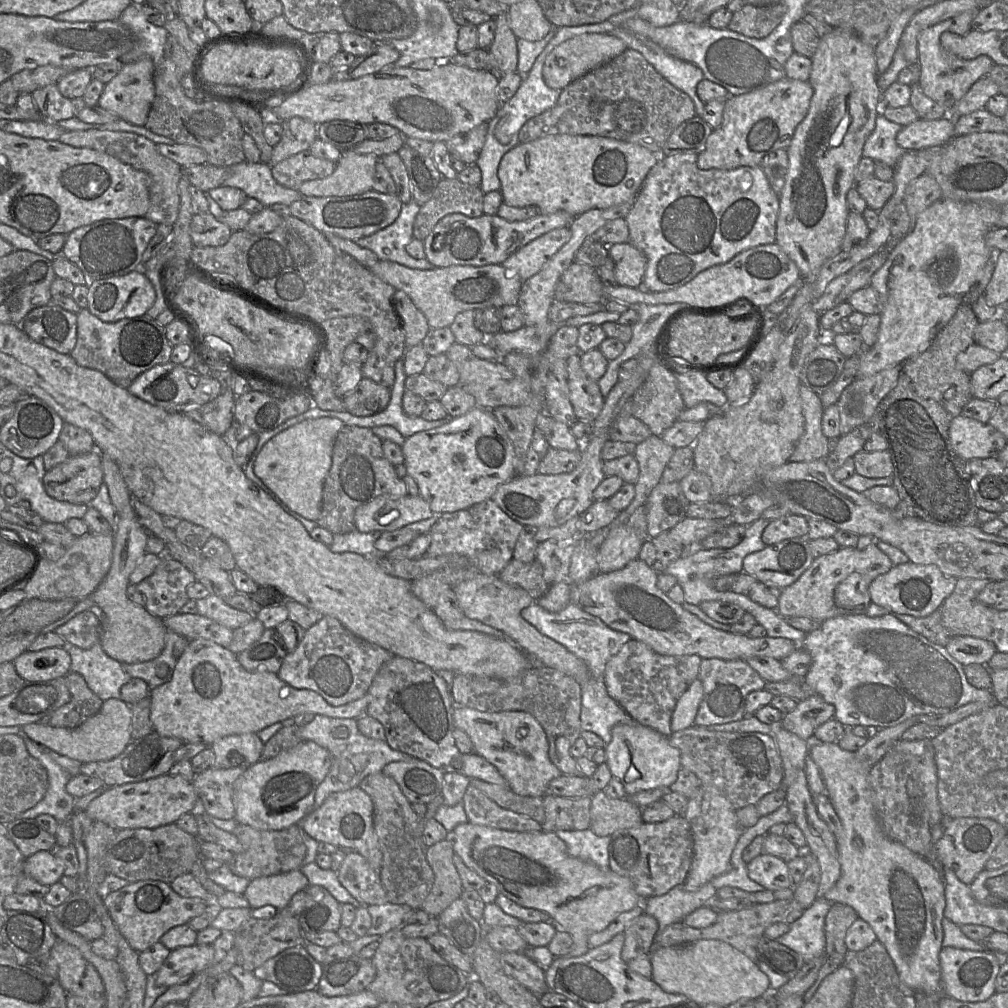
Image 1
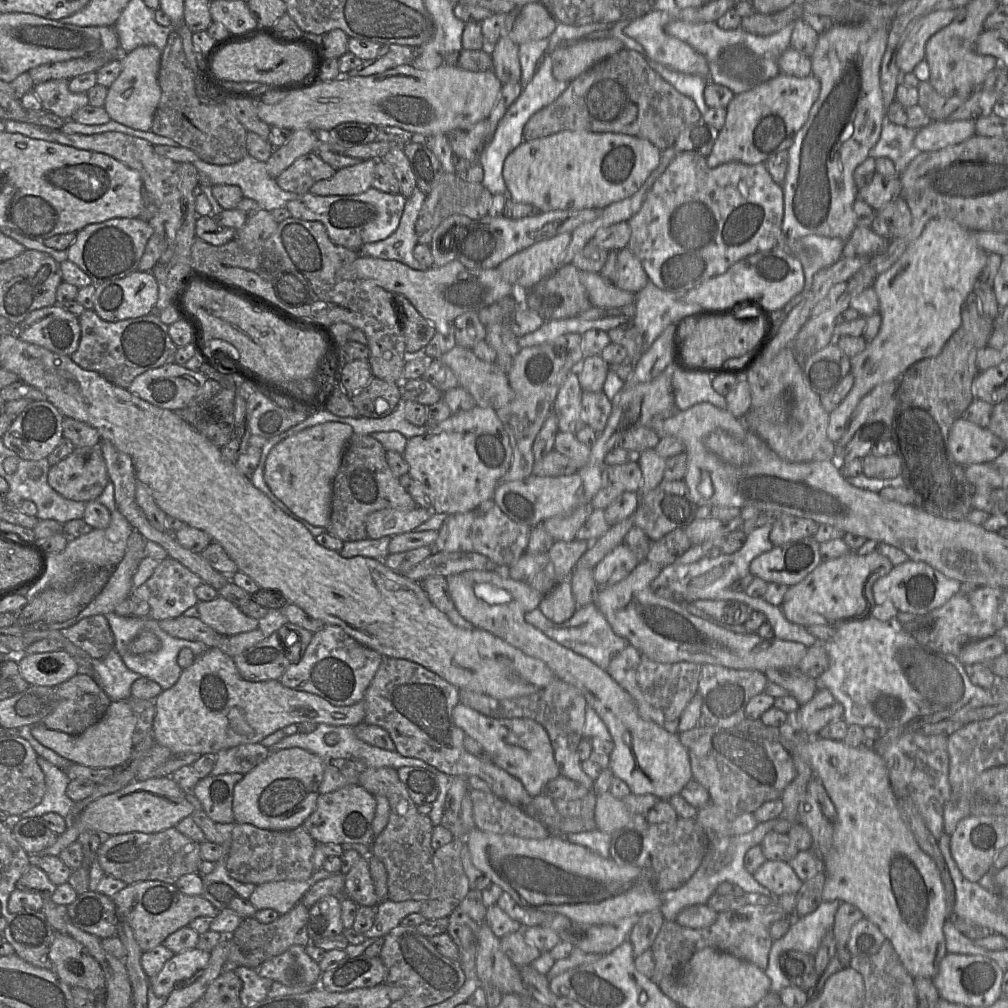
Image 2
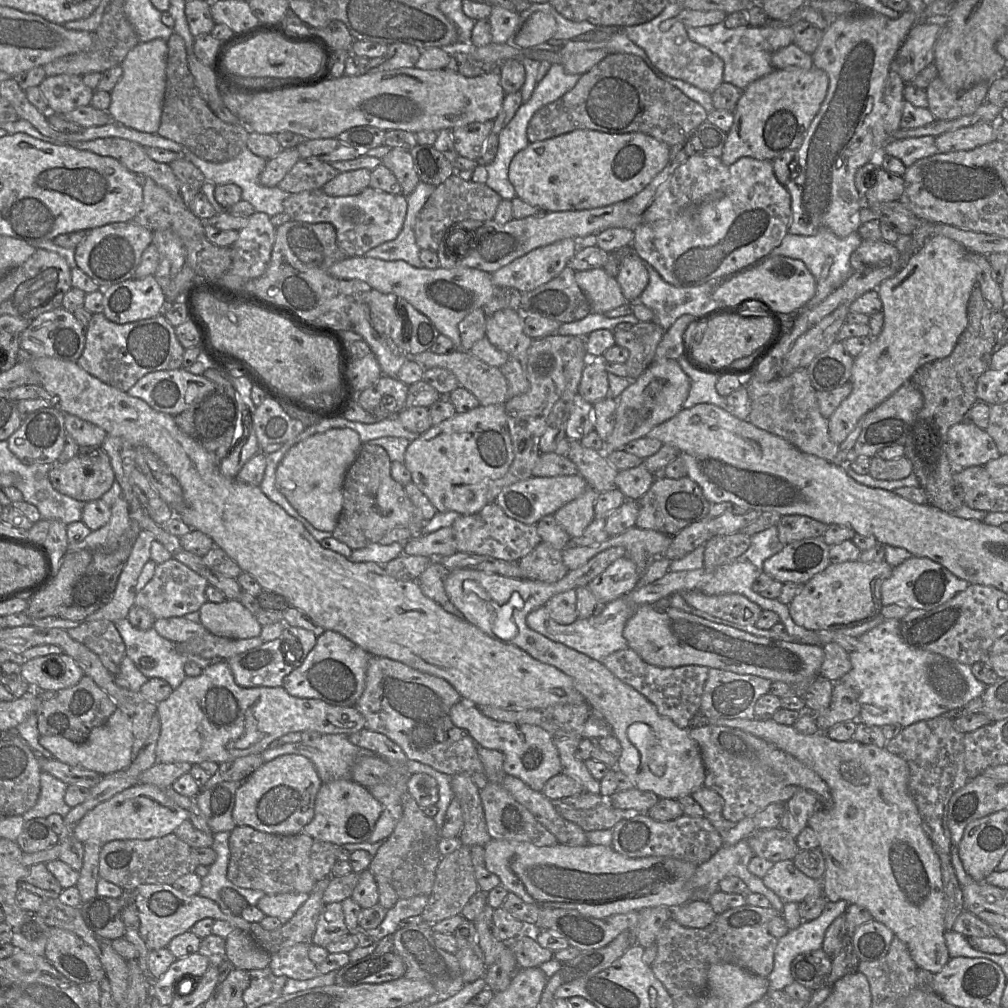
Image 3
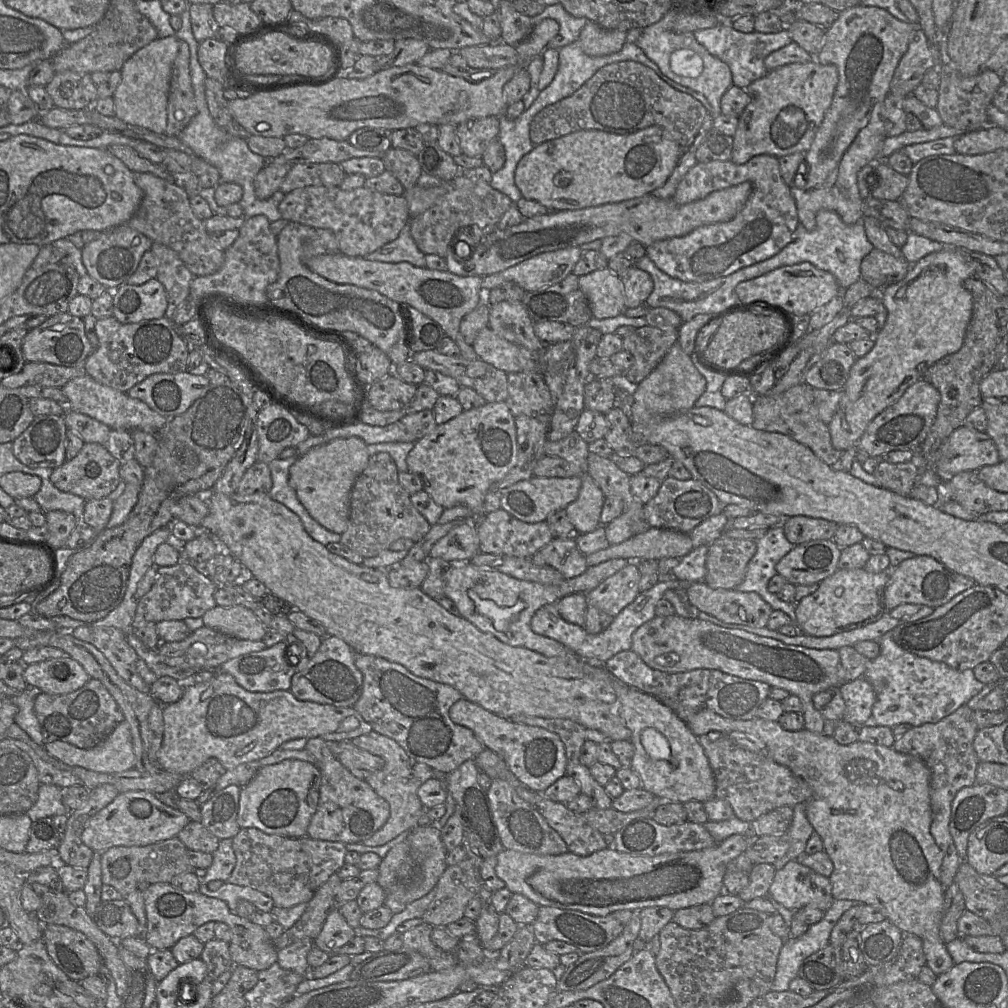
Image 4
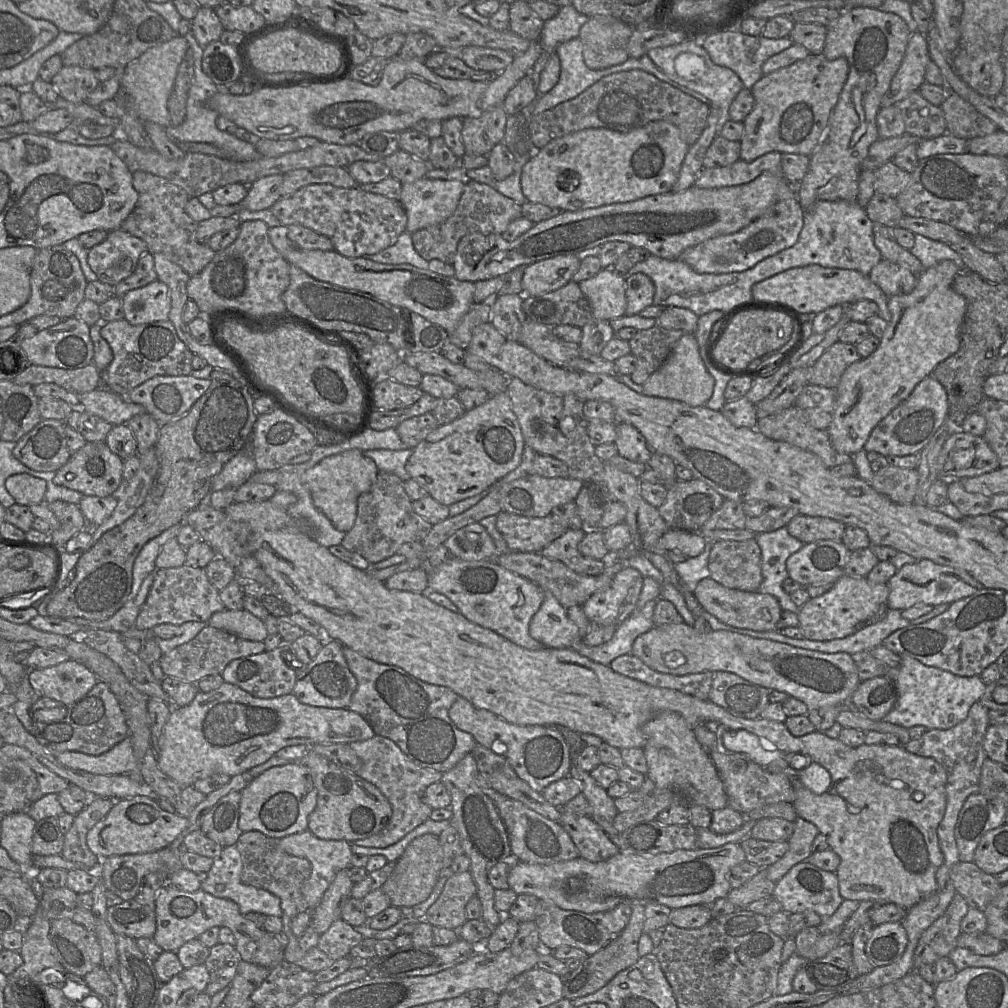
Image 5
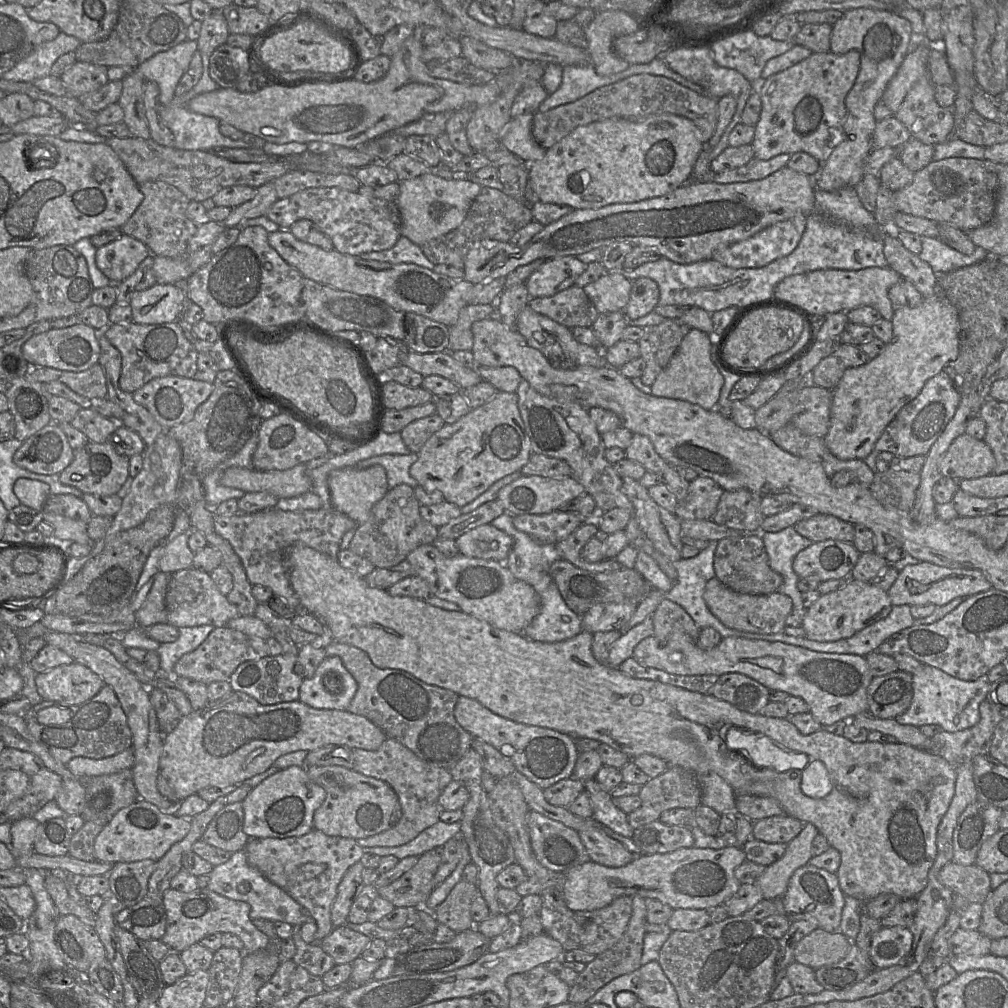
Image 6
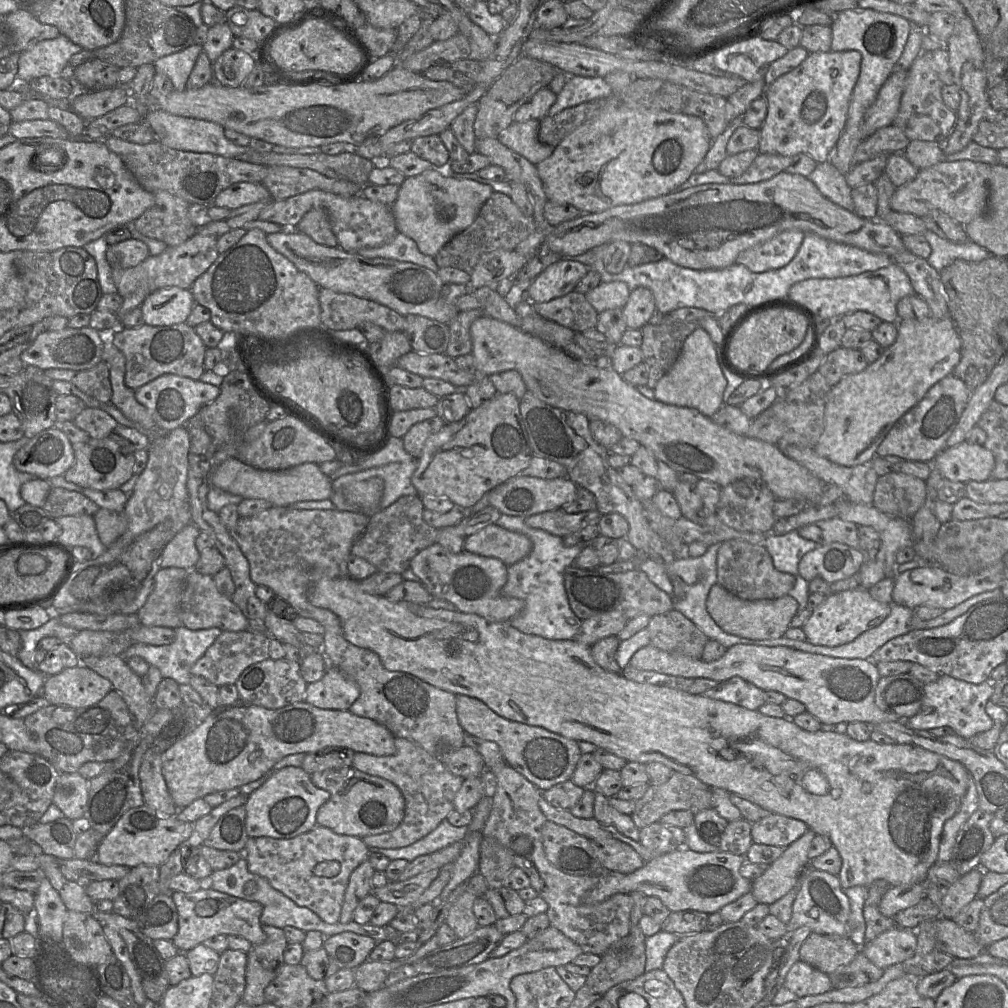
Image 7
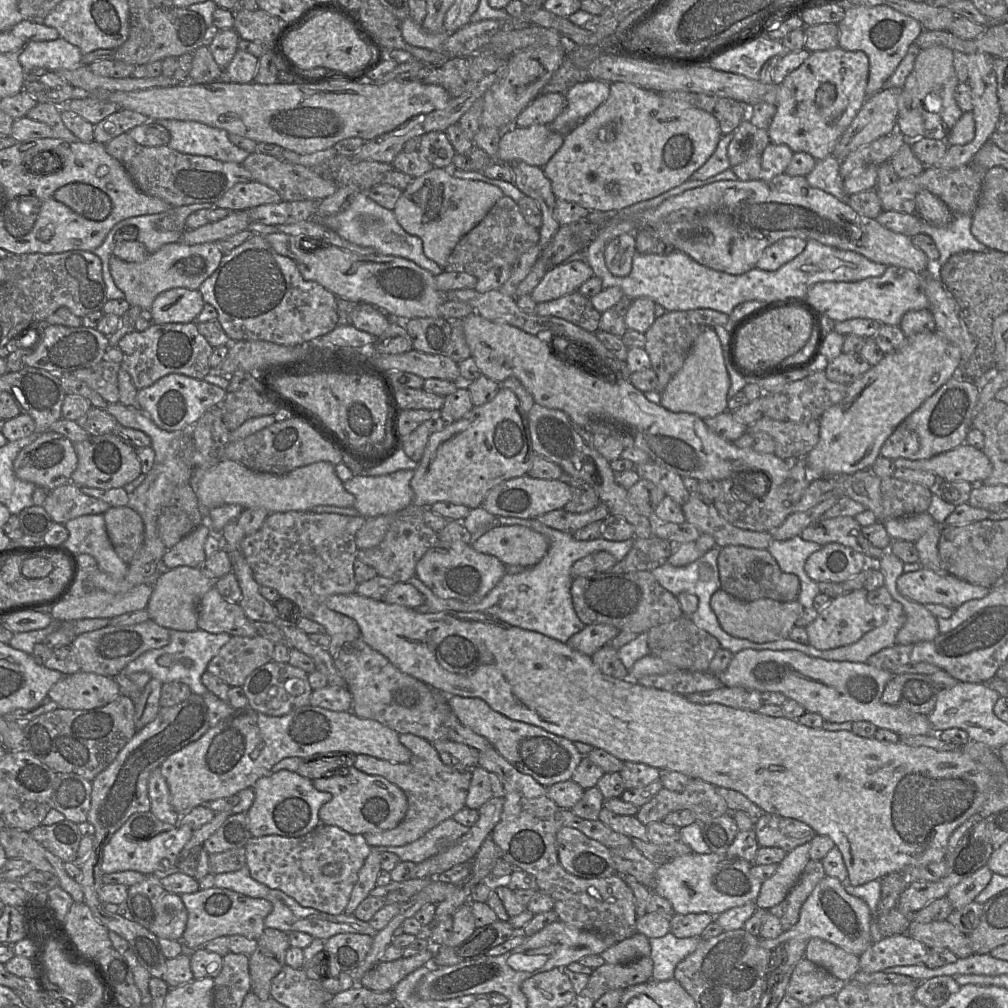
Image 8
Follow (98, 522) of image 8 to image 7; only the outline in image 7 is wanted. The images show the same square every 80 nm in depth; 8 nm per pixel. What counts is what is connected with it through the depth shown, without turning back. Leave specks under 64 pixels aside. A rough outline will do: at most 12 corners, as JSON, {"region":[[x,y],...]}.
{"region":[[64,516],[59,542],[88,548],[94,559],[107,550],[93,516]]}

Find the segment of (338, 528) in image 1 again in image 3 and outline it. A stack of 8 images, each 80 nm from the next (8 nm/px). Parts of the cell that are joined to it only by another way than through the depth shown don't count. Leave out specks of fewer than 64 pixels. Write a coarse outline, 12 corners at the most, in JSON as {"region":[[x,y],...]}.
{"region":[[362,443],[346,472],[332,537],[352,550],[427,521],[391,476]]}

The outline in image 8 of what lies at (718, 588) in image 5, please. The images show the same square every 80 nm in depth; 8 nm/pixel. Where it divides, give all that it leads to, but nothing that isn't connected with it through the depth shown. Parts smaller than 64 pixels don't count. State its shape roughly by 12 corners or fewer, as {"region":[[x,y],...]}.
{"region":[[721,588],[710,606],[726,633],[754,643],[788,638],[797,600],[744,602]]}

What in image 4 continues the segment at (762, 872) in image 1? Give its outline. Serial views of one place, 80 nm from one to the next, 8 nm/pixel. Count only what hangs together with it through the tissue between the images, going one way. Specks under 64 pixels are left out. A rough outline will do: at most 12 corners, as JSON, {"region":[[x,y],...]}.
{"region":[[798,861],[776,870],[769,895],[792,911],[826,912],[829,877]]}

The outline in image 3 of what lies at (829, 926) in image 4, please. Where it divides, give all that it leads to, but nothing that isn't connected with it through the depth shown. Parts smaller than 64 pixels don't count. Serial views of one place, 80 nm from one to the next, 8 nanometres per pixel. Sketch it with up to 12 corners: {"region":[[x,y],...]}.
{"region":[[845,900],[828,902],[818,918],[778,939],[771,990],[795,981],[792,961],[821,949],[826,930],[844,915]]}

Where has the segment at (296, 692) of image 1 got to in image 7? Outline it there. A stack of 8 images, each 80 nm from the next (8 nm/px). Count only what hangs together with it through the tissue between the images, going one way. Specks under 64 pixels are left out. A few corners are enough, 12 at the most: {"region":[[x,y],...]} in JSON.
{"region":[[306,702],[214,709],[163,753],[175,806],[285,756],[396,751],[386,727]]}

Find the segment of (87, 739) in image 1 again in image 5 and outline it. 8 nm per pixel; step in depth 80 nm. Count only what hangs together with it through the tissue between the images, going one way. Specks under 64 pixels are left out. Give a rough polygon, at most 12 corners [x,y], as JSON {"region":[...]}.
{"region":[[130,736],[101,755],[66,751],[63,765],[99,775],[138,766]]}

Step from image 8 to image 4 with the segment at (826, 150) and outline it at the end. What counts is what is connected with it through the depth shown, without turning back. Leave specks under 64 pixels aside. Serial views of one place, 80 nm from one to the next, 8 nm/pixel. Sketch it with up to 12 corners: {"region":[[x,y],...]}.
{"region":[[814,58],[745,89],[730,161],[807,152],[835,65]]}

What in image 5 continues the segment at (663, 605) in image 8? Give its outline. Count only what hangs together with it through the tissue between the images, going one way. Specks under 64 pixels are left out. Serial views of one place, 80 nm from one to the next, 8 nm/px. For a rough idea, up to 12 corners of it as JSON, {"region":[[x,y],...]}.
{"region":[[540,552],[493,561],[551,592],[566,609],[583,606],[613,578],[580,575]]}

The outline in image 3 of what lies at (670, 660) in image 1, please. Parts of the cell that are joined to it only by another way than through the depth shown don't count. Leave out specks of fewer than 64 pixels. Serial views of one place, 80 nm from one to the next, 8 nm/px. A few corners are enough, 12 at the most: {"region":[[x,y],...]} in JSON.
{"region":[[627,647],[602,662],[689,729],[709,668],[663,668]]}

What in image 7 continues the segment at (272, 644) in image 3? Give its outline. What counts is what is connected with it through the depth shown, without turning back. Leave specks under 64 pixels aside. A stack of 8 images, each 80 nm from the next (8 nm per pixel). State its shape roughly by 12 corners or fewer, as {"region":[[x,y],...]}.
{"region":[[271,658],[234,684],[244,704],[280,709],[304,702],[300,665]]}

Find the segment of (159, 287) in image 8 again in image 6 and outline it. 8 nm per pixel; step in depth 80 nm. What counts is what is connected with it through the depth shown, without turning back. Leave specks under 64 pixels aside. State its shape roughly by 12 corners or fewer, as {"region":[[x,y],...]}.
{"region":[[198,226],[182,257],[154,257],[157,283],[188,280],[211,260],[225,229]]}

